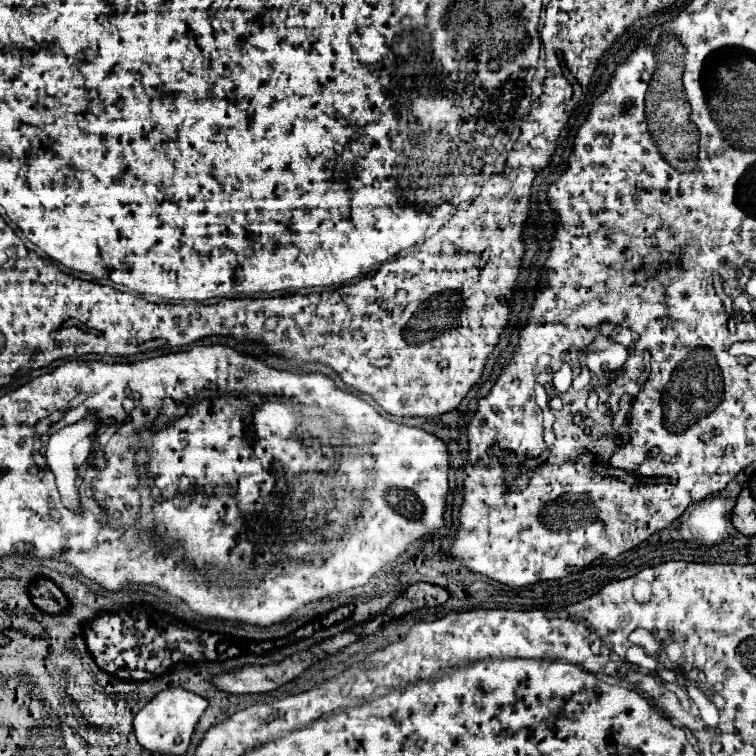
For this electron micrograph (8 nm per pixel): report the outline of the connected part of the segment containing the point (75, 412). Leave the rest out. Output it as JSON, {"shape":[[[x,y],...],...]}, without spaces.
{"shape":[[[80,404],[78,408],[74,408],[64,412],[62,418],[58,422],[51,424],[48,431],[49,434],[55,433],[56,431],[68,425],[78,422],[87,414],[87,409],[88,408],[84,404]]]}

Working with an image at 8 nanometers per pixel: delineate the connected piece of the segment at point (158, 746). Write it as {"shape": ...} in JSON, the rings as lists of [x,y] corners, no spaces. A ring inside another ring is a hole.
{"shape":[[[170,687],[170,689],[160,691],[134,717],[134,733],[138,737],[138,743],[148,751],[184,755],[190,745],[196,723],[198,723],[200,715],[206,711],[206,707],[208,707],[208,701],[204,697],[190,693],[182,687]]]}

